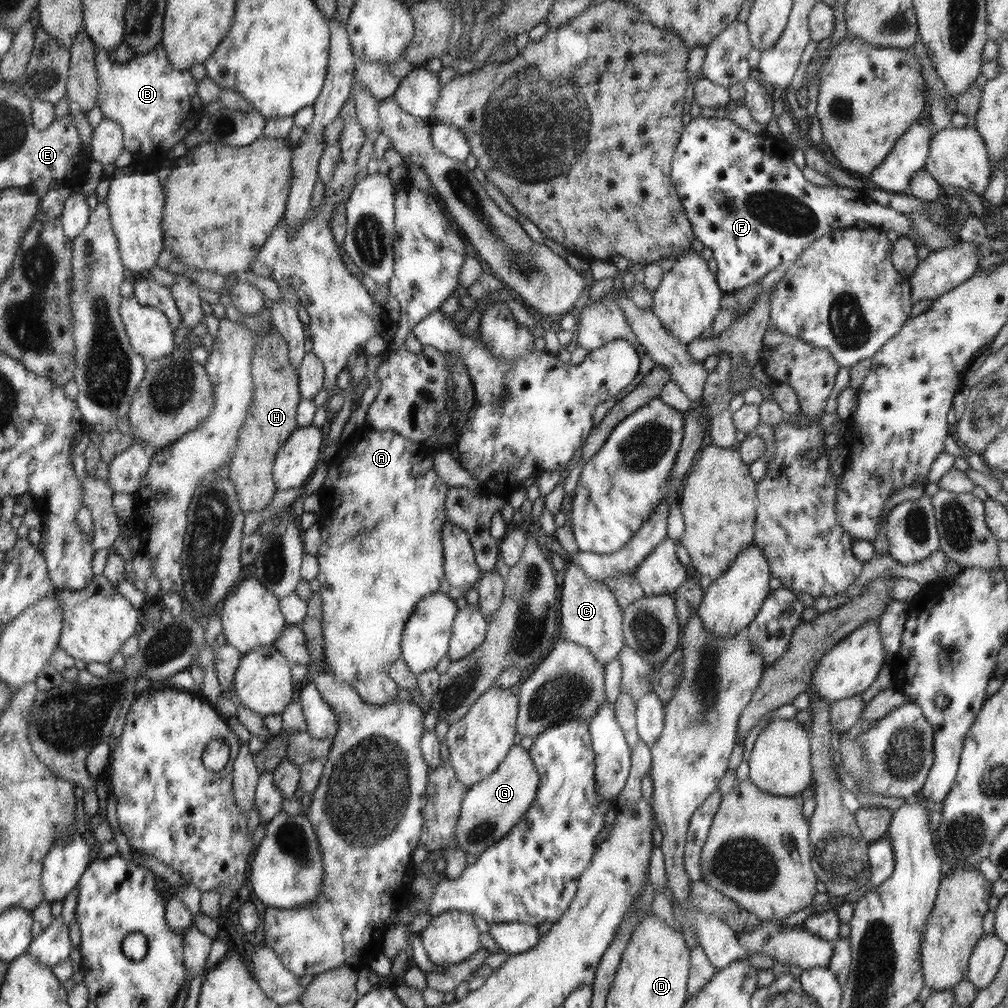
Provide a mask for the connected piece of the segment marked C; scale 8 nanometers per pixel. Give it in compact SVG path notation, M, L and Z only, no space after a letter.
M573 561L568 563L562 582L561 629L559 639L571 640L578 646L587 648L602 664L608 664L625 648L622 638L622 608L616 604L614 594L603 582L590 578Z

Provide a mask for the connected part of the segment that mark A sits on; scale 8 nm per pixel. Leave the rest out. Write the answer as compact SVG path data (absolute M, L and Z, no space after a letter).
M365 427L364 431L362 438L358 438L358 442L347 440L342 444L348 452L341 456L341 463L338 462L331 467L331 475L324 482L322 489L316 493L322 508L317 524L321 531L321 543L316 556L319 562L317 579L320 582L319 594L322 600L322 638L325 656L322 665L326 665L327 670L333 672L338 682L352 687L357 684L357 680L365 680L367 676L387 672L391 668L391 664L401 658L401 638L405 622L410 618L420 600L439 591L440 582L445 578L444 547L441 541L442 528L448 525L448 519L444 513L444 502L446 502L446 492L450 490L449 486L442 484L443 480L438 480L440 478L438 473L432 470L433 457L436 453L434 447L428 447L424 442L411 441L391 430L374 430Z

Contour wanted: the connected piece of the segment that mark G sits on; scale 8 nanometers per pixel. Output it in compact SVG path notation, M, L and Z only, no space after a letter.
M513 745L497 772L468 788L457 820L457 846L468 854L479 856L502 840L532 808L539 784L540 774L529 750Z

